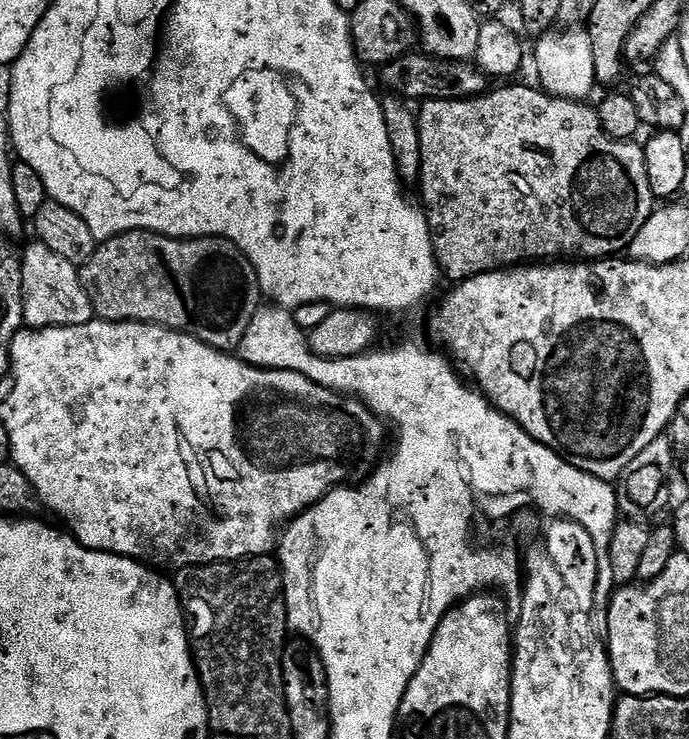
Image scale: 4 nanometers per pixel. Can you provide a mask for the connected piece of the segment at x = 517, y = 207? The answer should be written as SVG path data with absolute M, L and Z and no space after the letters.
M500 88L497 92L489 91L487 94L473 96L472 99L425 99L418 108L418 123L420 126L420 178L418 187L424 195L422 199L422 207L424 214L428 218L428 229L432 235L432 245L436 251L436 262L440 266L440 271L445 277L448 276L452 282L468 280L472 276L481 276L483 272L499 272L507 269L509 266L520 266L525 262L548 262L553 258L583 258L585 261L591 262L601 258L612 258L617 254L623 253L629 247L629 244L638 234L638 230L646 225L646 220L652 216L654 211L654 197L650 190L650 178L646 178L646 158L644 157L644 149L636 142L626 140L611 140L600 127L600 117L595 107L587 108L587 103L573 102L563 98L553 98L543 90L532 88Z

